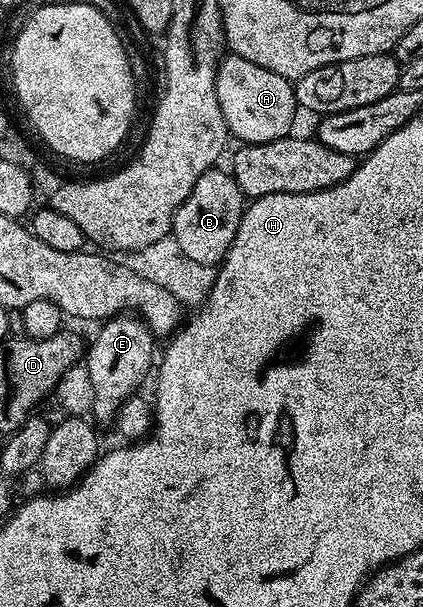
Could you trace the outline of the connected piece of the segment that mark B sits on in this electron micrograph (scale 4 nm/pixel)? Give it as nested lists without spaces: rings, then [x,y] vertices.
[[[215,169],[204,173],[200,181],[192,185],[192,193],[188,193],[188,197],[176,209],[172,238],[189,260],[217,268],[225,259],[232,241],[236,241],[242,212],[247,206],[240,185],[236,185],[234,176],[229,170]]]

